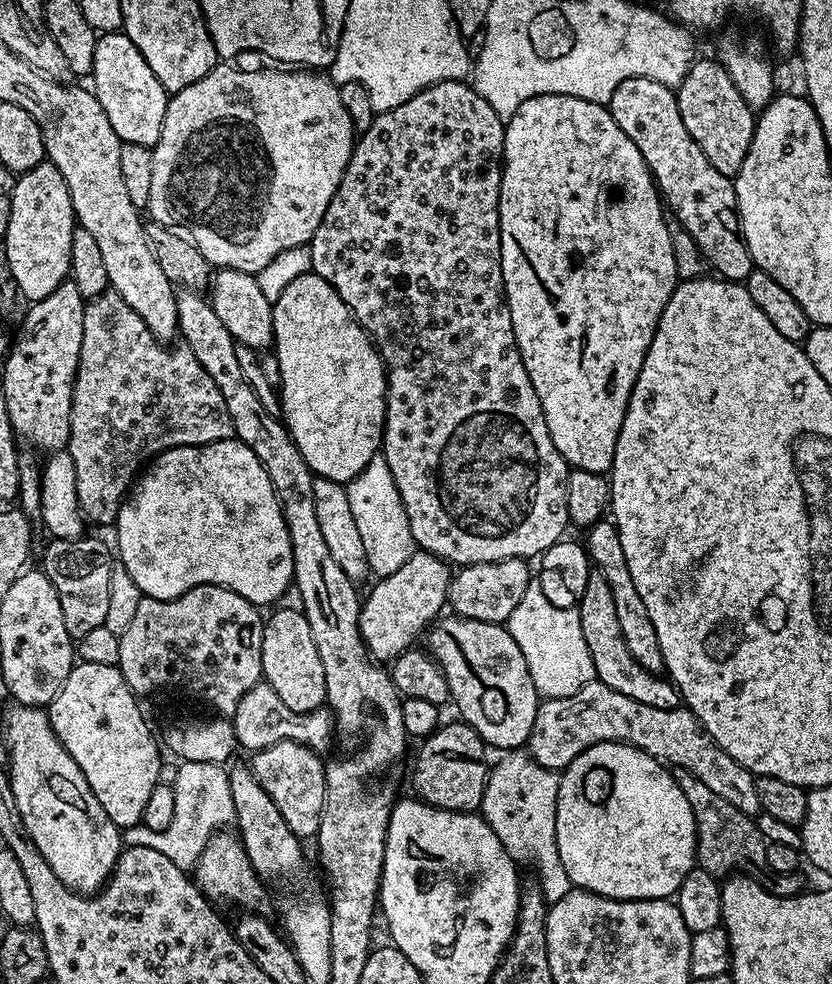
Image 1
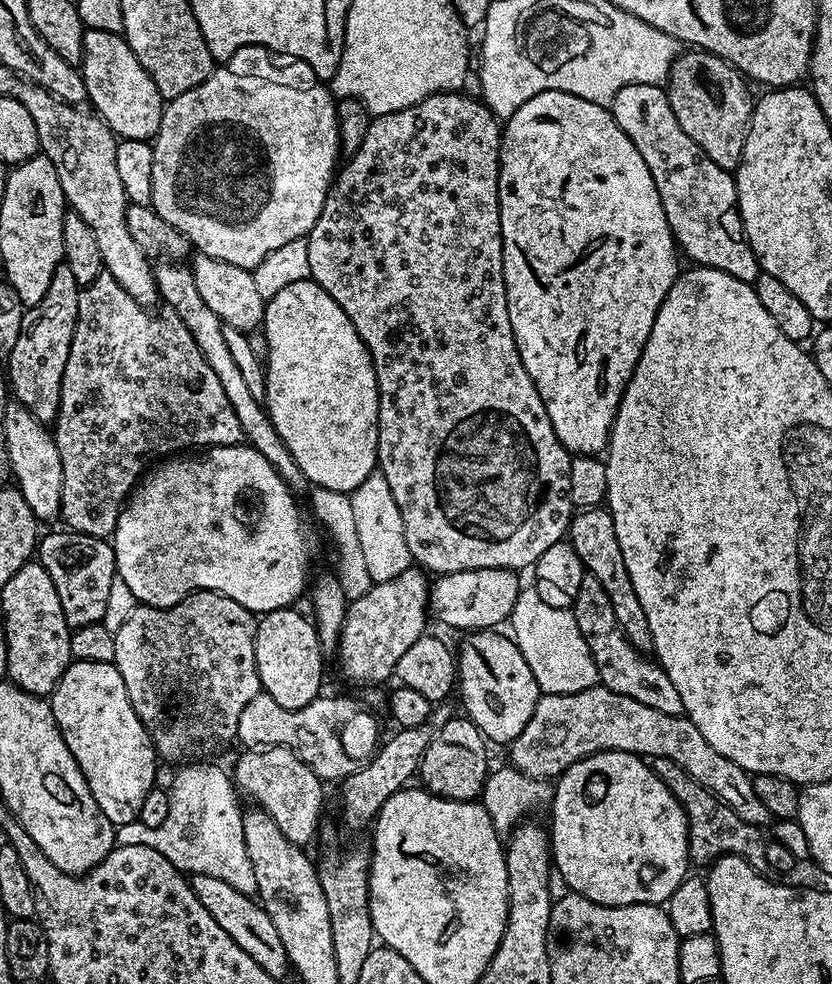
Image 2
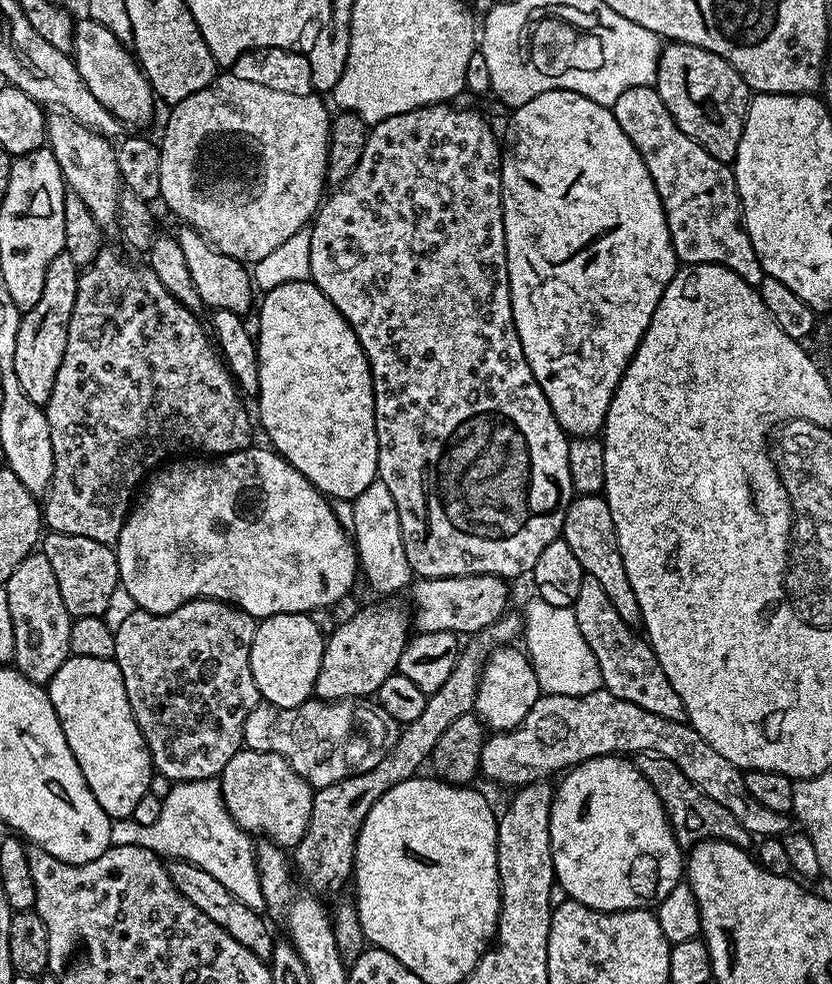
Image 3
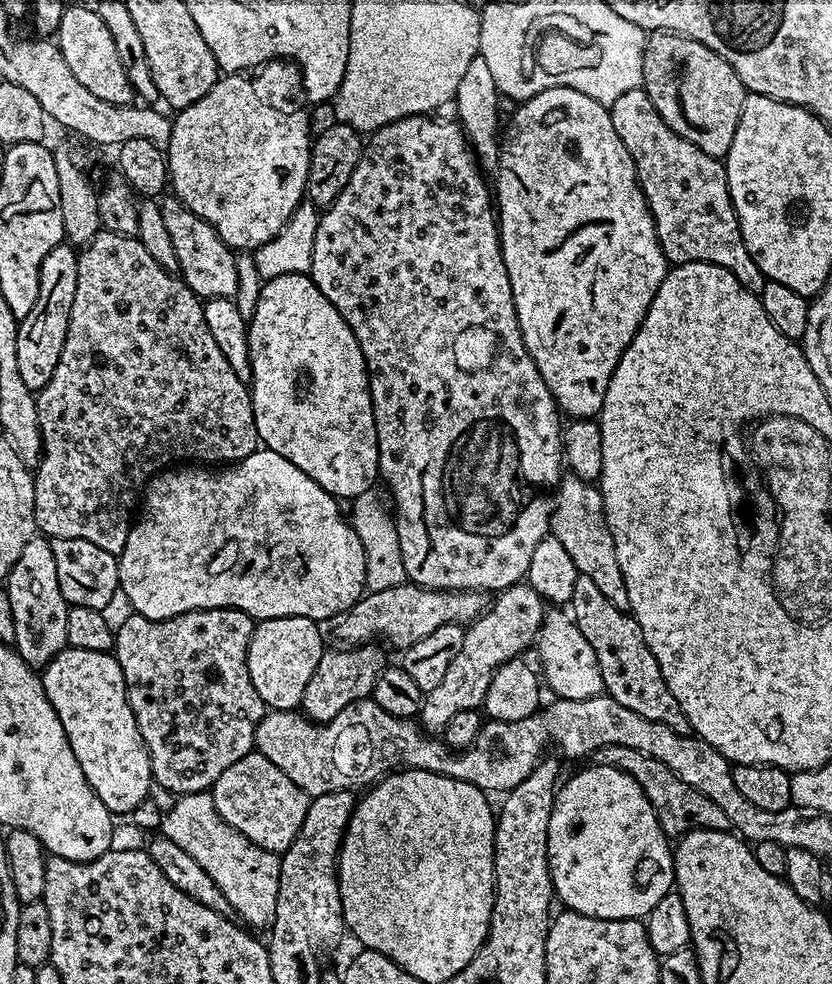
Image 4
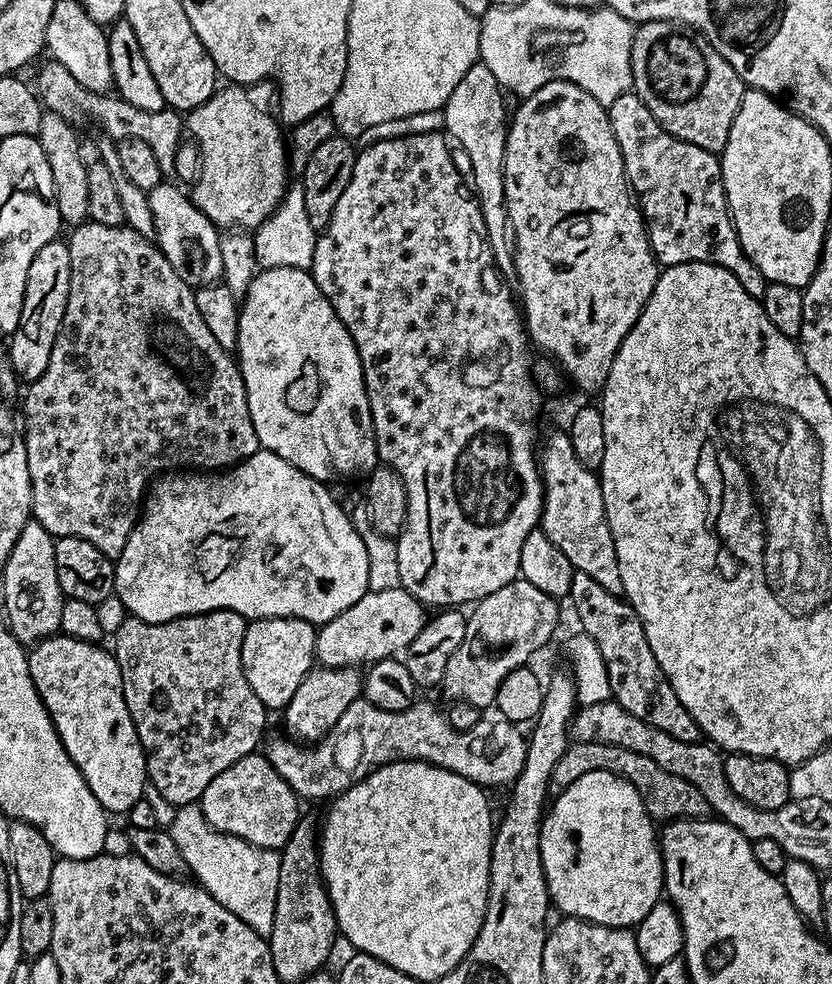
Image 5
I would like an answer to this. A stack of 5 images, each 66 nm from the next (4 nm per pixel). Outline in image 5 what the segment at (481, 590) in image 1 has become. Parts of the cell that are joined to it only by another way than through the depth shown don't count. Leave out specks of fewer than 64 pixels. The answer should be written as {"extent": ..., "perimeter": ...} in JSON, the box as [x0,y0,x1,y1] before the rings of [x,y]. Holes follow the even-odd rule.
{"extent":[316,588,425,668],"perimeter":[[[404,588],[369,591],[358,598],[358,602],[350,606],[350,610],[342,610],[338,618],[319,625],[316,634],[316,660],[326,668],[350,668],[399,657],[424,628],[424,612],[425,605],[415,600]]]}

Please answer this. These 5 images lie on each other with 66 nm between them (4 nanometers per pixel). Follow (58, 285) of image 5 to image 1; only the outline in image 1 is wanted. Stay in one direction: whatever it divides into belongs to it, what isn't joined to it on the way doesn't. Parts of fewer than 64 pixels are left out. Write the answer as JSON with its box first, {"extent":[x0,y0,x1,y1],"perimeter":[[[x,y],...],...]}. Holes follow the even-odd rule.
{"extent":[2,279,85,453],"perimeter":[[[67,279],[46,298],[35,301],[24,316],[20,337],[15,337],[4,364],[4,400],[2,407],[8,411],[12,431],[21,441],[33,444],[36,448],[48,448],[49,453],[67,449],[70,438],[70,412],[72,410],[72,383],[76,381],[76,371],[82,348],[82,318],[85,298],[78,294],[78,286]]]}

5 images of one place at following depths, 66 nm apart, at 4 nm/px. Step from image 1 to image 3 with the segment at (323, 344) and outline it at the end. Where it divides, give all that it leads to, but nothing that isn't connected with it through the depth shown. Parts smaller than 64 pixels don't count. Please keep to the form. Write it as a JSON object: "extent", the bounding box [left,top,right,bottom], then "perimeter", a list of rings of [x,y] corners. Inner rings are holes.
{"extent":[256,279,378,501],"perimeter":[[[306,279],[302,282],[286,282],[286,286],[278,286],[274,290],[263,293],[262,299],[264,299],[264,301],[260,304],[260,336],[258,334],[258,345],[256,347],[258,380],[260,382],[260,393],[258,395],[258,402],[260,402],[260,420],[258,416],[259,427],[261,424],[261,426],[264,427],[265,434],[272,439],[272,441],[270,441],[271,447],[275,449],[275,451],[279,452],[286,462],[290,462],[290,466],[294,466],[298,471],[300,471],[318,491],[324,493],[325,496],[331,498],[333,501],[353,501],[358,494],[362,494],[362,490],[366,490],[366,486],[370,486],[370,482],[372,480],[377,479],[376,467],[378,466],[378,434],[376,433],[376,411],[374,410],[374,394],[372,393],[372,372],[368,368],[368,360],[364,356],[362,346],[358,342],[358,338],[354,334],[354,330],[346,322],[344,315],[341,314],[334,305],[332,305],[330,298],[326,298],[324,291],[322,291],[317,284],[313,284],[311,279]]]}

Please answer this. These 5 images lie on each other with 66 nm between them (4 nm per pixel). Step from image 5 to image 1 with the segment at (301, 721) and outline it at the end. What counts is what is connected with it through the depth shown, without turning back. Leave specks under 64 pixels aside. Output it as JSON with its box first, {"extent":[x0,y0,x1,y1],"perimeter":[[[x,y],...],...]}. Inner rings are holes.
{"extent":[360,550,453,662],"perimeter":[[[417,550],[399,570],[394,570],[394,574],[375,581],[376,585],[369,590],[368,596],[366,592],[360,606],[360,633],[373,660],[391,662],[417,643],[416,635],[420,631],[421,635],[445,611],[443,608],[448,604],[448,588],[452,585],[453,575],[448,561],[429,552]]]}

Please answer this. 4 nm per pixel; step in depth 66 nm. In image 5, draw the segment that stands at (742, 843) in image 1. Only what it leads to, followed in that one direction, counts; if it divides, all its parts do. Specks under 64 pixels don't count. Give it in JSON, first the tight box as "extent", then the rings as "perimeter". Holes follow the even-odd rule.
{"extent":[552,742,712,822],"perimeter":[[[572,742],[562,754],[558,766],[554,766],[552,788],[563,790],[570,786],[582,774],[590,774],[594,770],[606,770],[610,774],[618,774],[626,778],[638,790],[642,798],[642,806],[656,822],[671,822],[674,820],[699,820],[712,812],[710,802],[706,802],[706,794],[698,790],[686,778],[678,778],[678,774],[670,774],[654,758],[646,758],[646,754],[634,754],[634,750],[626,750],[617,744],[603,744],[602,742]]]}

